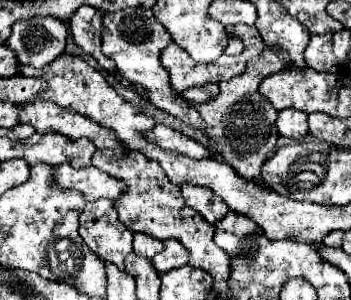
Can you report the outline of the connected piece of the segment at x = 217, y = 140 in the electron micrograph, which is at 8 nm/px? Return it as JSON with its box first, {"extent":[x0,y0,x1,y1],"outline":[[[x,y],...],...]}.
{"extent":[191,47,291,185],"outline":[[[265,47],[261,57],[247,61],[247,69],[239,77],[219,83],[217,97],[199,105],[191,103],[191,107],[195,107],[205,121],[203,133],[209,137],[209,147],[217,153],[217,157],[227,161],[227,165],[231,165],[241,177],[259,181],[259,185],[265,185],[261,177],[261,165],[269,155],[273,155],[279,141],[279,131],[275,127],[277,109],[265,97],[259,97],[259,85],[267,75],[287,67],[291,67],[291,59],[287,53],[283,53],[283,49]]]}

